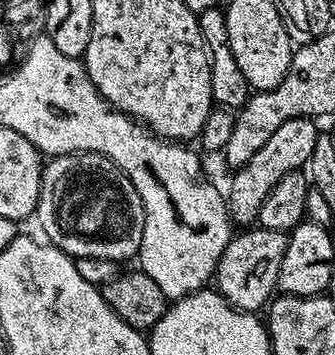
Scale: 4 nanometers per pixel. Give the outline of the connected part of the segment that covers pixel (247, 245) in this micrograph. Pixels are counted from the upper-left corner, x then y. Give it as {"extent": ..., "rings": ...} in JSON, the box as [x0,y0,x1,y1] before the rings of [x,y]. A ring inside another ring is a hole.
{"extent":[213,228,287,312],"rings":[[[247,228],[239,233],[232,237],[225,252],[221,252],[219,263],[215,265],[213,282],[230,306],[237,310],[259,312],[272,301],[276,293],[281,260],[287,247],[287,234],[281,230],[262,228]]]}

